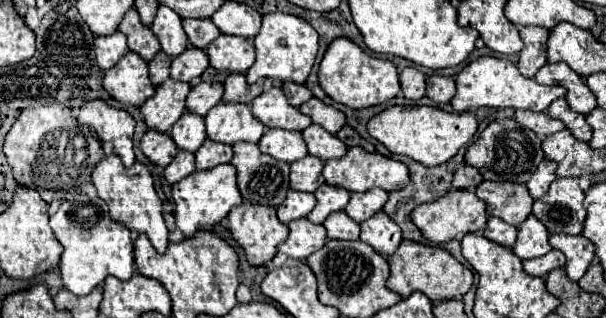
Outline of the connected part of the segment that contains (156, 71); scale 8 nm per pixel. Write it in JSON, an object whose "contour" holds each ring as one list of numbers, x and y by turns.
{"contour":[[159,51,155,59,149,63,149,79,155,87,169,79,169,67,171,67,171,59,163,51]]}

